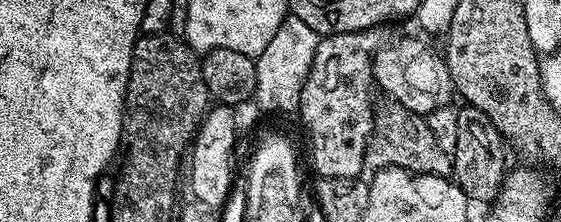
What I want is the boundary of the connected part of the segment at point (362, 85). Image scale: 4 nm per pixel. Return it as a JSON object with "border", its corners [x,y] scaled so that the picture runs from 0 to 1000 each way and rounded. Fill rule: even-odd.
{"border":[[[640,131],[635,149],[588,149],[572,162],[565,225],[560,230],[558,293],[535,419],[531,523],[542,541],[549,617],[556,631],[556,743],[563,757],[565,802],[642,797],[651,775],[649,703],[667,577],[663,266],[681,203],[674,153],[670,131]]]}

